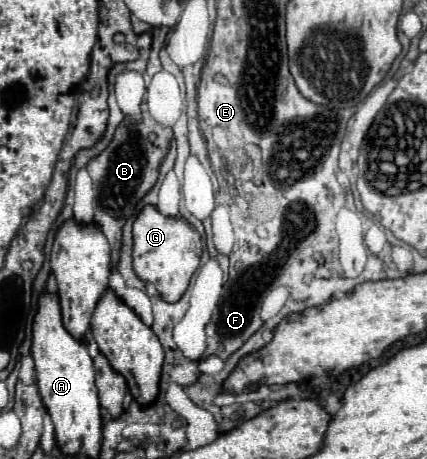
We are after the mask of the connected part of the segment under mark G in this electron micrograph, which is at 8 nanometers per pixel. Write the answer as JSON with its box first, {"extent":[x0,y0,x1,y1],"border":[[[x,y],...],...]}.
{"extent":[133,207,201,303],"border":[[[145,207],[133,223],[133,271],[143,283],[151,283],[167,303],[177,303],[189,287],[201,261],[201,237],[181,217],[165,217],[155,207]]]}

